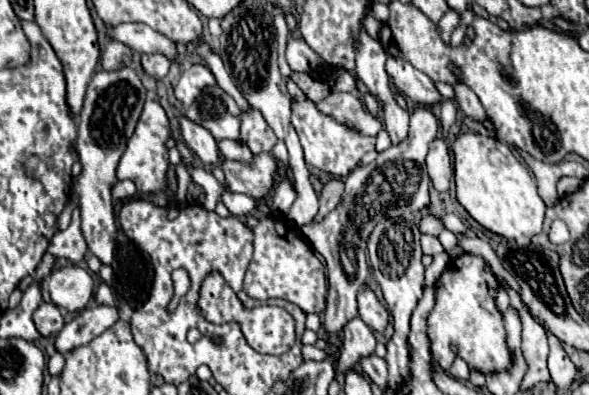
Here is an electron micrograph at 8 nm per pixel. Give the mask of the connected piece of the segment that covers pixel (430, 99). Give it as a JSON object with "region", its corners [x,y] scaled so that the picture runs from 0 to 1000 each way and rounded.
{"region":[[[659,144],[655,180],[659,180],[666,210],[672,215],[672,225],[679,235],[686,235],[689,246],[696,246],[703,261],[733,271],[750,256],[750,241],[744,235],[737,205],[727,190],[720,190],[716,180],[710,180],[706,170],[699,170],[693,154]]]}

